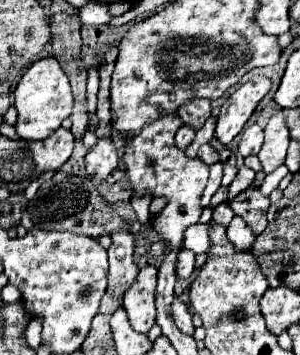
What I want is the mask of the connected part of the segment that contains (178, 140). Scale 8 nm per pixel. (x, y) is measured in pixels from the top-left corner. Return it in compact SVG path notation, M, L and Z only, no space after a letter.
M181 126L181 128L177 130L177 134L175 134L175 144L177 144L181 150L185 150L185 146L193 140L193 136L195 136L195 130L191 130L191 126Z

